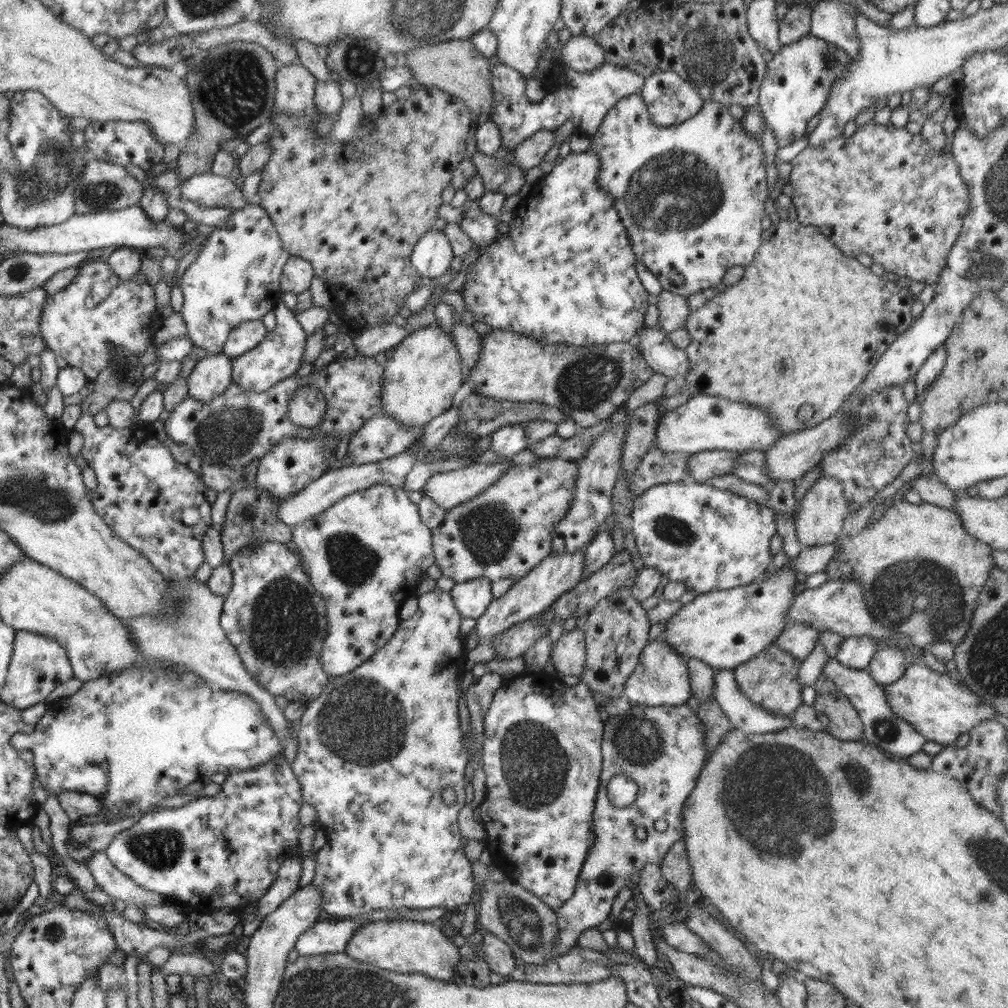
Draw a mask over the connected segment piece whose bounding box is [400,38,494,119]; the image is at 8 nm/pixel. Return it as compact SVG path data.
M470 38L420 46L400 57L400 63L410 66L414 79L421 85L434 86L467 103L473 116L487 119L493 107L492 65L472 46Z

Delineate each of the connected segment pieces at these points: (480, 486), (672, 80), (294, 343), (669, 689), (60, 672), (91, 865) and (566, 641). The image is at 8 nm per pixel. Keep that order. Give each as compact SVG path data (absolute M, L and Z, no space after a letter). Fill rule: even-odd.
M506 461L472 462L455 471L432 475L423 490L438 507L447 511L482 494L482 491L500 478L502 472L513 466Z
M659 71L646 77L640 93L656 126L680 124L698 114L703 105L700 93L671 71Z
M277 302L273 308L277 325L269 332L263 342L248 352L241 354L232 361L232 382L250 392L264 392L282 379L296 374L303 362L302 355L305 351L307 334L298 322L295 312L288 309L283 302Z
M649 640L640 653L628 680L624 682L621 694L631 703L646 706L678 706L692 695L689 670L684 657L680 656L667 642Z
M16 630L13 651L8 665L6 682L1 692L1 702L23 711L45 702L56 686L73 677L71 662L66 650L54 639L35 635L26 630Z
M93 850L92 858L87 862L87 867L101 890L113 899L118 898L118 900L126 902L129 908L138 908L143 904L149 904L149 906L164 904L164 897L161 894L138 886L130 877L120 872L112 864L104 851Z
M575 628L552 643L551 656L559 675L578 676L582 680L585 669L585 633Z

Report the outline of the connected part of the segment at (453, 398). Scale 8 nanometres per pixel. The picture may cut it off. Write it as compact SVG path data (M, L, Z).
M438 325L415 329L406 335L402 342L389 353L383 374L381 403L383 412L407 427L419 427L428 424L436 416L448 410L457 400L457 392L464 383L454 339Z

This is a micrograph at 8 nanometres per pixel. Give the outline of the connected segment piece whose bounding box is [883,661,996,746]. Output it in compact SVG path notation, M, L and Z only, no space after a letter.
M922 661L909 662L904 674L892 684L883 685L887 701L900 718L909 722L927 741L953 745L958 736L969 733L982 720L994 719L995 708L967 690L960 676L931 671Z

